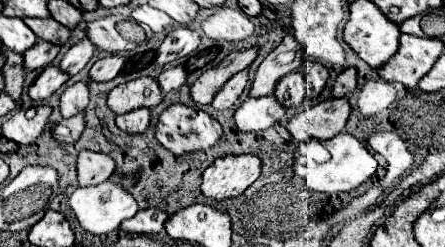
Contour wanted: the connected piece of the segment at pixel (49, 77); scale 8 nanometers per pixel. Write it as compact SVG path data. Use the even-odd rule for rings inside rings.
M46 67L40 77L34 81L34 85L28 89L30 99L40 101L40 99L48 99L52 93L56 93L64 83L68 81L68 75L62 73L62 69L58 67Z

